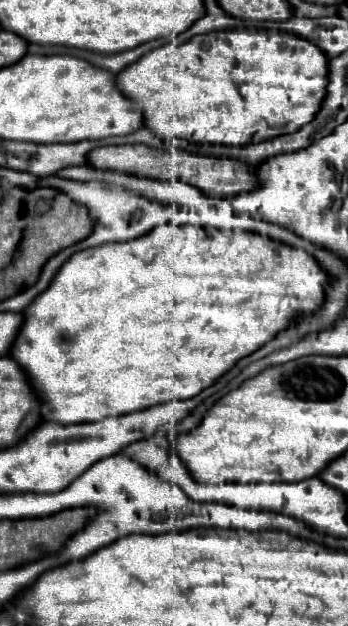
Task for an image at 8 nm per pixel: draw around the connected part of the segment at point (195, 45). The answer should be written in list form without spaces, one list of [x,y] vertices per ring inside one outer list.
[[[221,30],[221,32],[209,32],[209,34],[195,36],[189,42],[179,44],[179,46],[165,44],[161,48],[155,48],[153,52],[147,52],[143,58],[139,58],[137,62],[133,62],[131,66],[127,66],[125,70],[121,70],[117,74],[117,86],[119,86],[119,92],[123,92],[123,96],[135,100],[135,104],[139,106],[139,110],[143,114],[143,128],[151,130],[155,136],[159,136],[167,144],[175,146],[177,140],[187,140],[193,144],[247,146],[247,144],[255,144],[255,142],[265,142],[265,140],[281,136],[281,134],[291,134],[291,132],[299,130],[303,124],[313,120],[313,116],[317,114],[321,100],[325,96],[327,56],[315,44],[311,44],[303,38],[297,38],[293,34],[277,32],[277,30]]]

